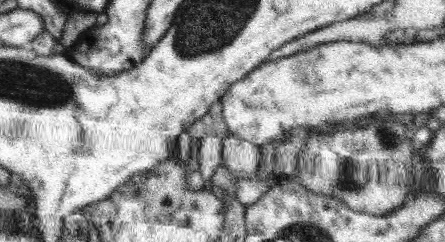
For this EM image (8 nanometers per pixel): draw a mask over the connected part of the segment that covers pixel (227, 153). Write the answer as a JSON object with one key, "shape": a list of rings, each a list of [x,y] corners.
{"shape":[[[233,135],[223,138],[220,165],[229,169],[237,178],[251,179],[255,177],[261,156],[258,145]]]}

